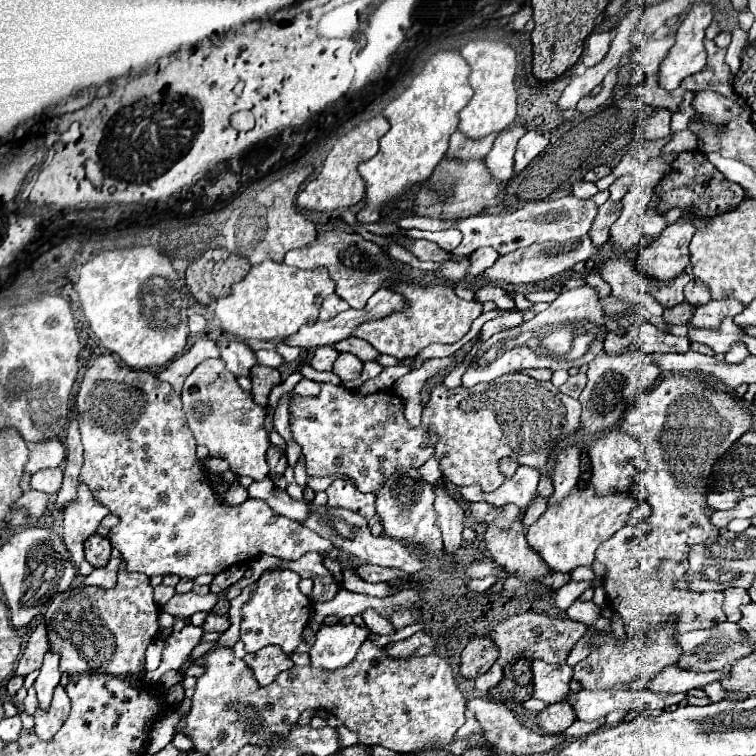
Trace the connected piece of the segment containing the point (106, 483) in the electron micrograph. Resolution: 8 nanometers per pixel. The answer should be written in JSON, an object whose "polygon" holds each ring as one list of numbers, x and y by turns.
{"polygon":[[114,356,96,358,80,384,76,410,84,444,80,480,90,486,100,504,120,518,120,524,110,529,108,540,126,558,128,572,196,578,200,574,218,574,240,562,246,564,260,554,270,554,280,560,298,560,312,550,320,554,330,552,330,540,324,540,296,520,280,516,264,500,248,498,238,506,226,506,218,500,202,462,196,458,196,440,192,432,188,432,180,396,170,384,158,380,152,370,134,372]]}

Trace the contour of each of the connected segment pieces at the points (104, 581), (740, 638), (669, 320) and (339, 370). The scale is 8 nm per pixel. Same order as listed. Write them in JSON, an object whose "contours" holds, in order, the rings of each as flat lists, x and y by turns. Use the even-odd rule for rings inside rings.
{"contours":[[[110,558,110,562,102,568,94,568,88,576,84,576,84,586,100,586,100,588,112,588,116,584,116,572,118,572,118,558]],[[722,622,718,626,712,626,708,630,696,630,696,632,686,632,678,636,680,648,682,648,682,658,680,658,680,668,696,670,696,672,714,672,714,670,728,670,736,660,748,656,754,648,746,644,744,634,740,634,740,628,732,622]],[[684,302,684,304,678,304,676,308,664,310,664,322,666,322,666,324,686,324,686,322,692,318,694,308,696,308,696,306]],[[340,354,340,356,336,358,334,366,332,366,332,372,334,372,336,376,340,376,344,382,346,382,346,380,354,380,354,378,358,378,360,372,362,372,362,362,360,362,356,356,352,356,352,354]]]}

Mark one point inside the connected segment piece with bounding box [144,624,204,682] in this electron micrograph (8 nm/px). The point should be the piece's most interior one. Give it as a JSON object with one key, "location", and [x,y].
{"location":[177,647]}

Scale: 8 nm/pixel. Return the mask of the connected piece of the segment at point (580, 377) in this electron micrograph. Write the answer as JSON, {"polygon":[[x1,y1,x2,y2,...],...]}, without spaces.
{"polygon":[[578,372,578,374,574,376,568,376,568,380,560,386,560,392,562,392,562,394,568,394,568,396,572,396,572,398,578,398,580,392,584,390,586,382,586,374]]}

